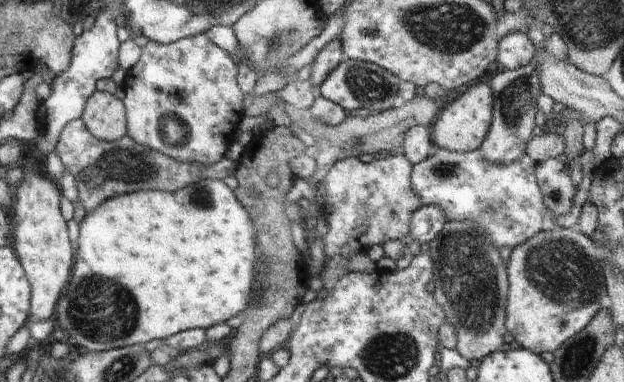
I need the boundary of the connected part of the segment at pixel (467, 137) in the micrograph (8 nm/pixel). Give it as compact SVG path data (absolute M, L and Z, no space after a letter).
M487 79L474 81L466 91L460 93L439 111L439 115L430 127L433 143L446 151L478 150L483 145L494 118L494 99L494 92Z

